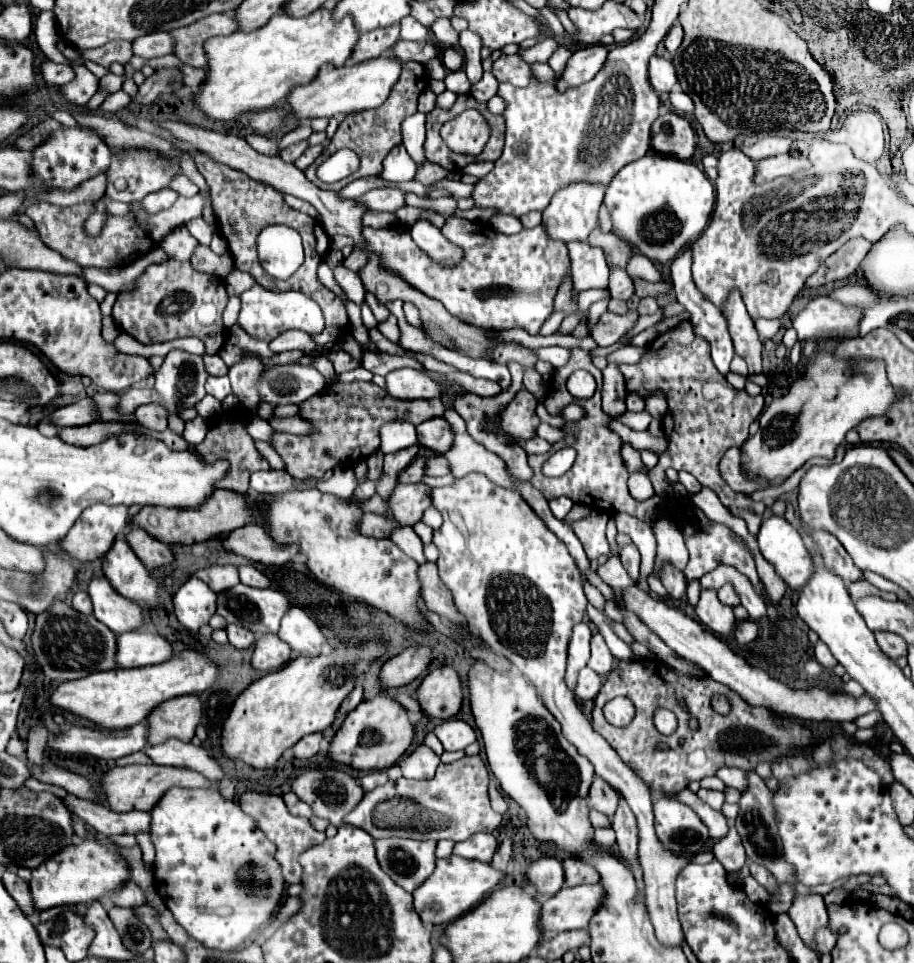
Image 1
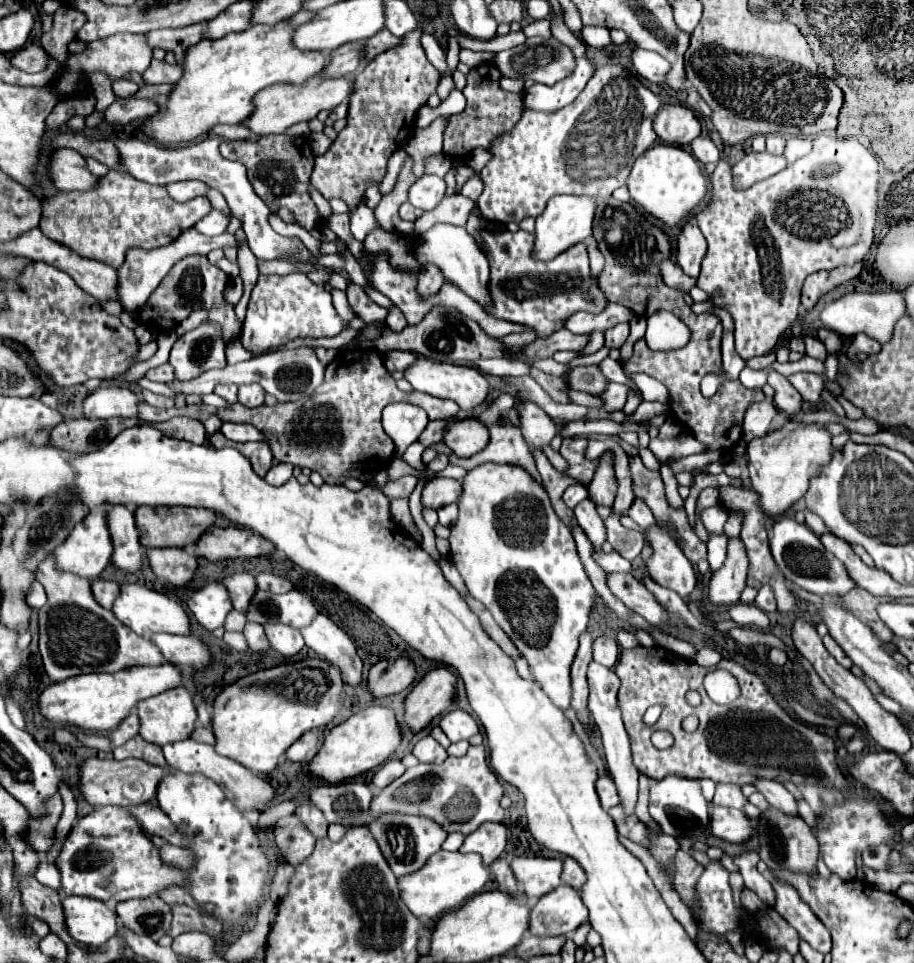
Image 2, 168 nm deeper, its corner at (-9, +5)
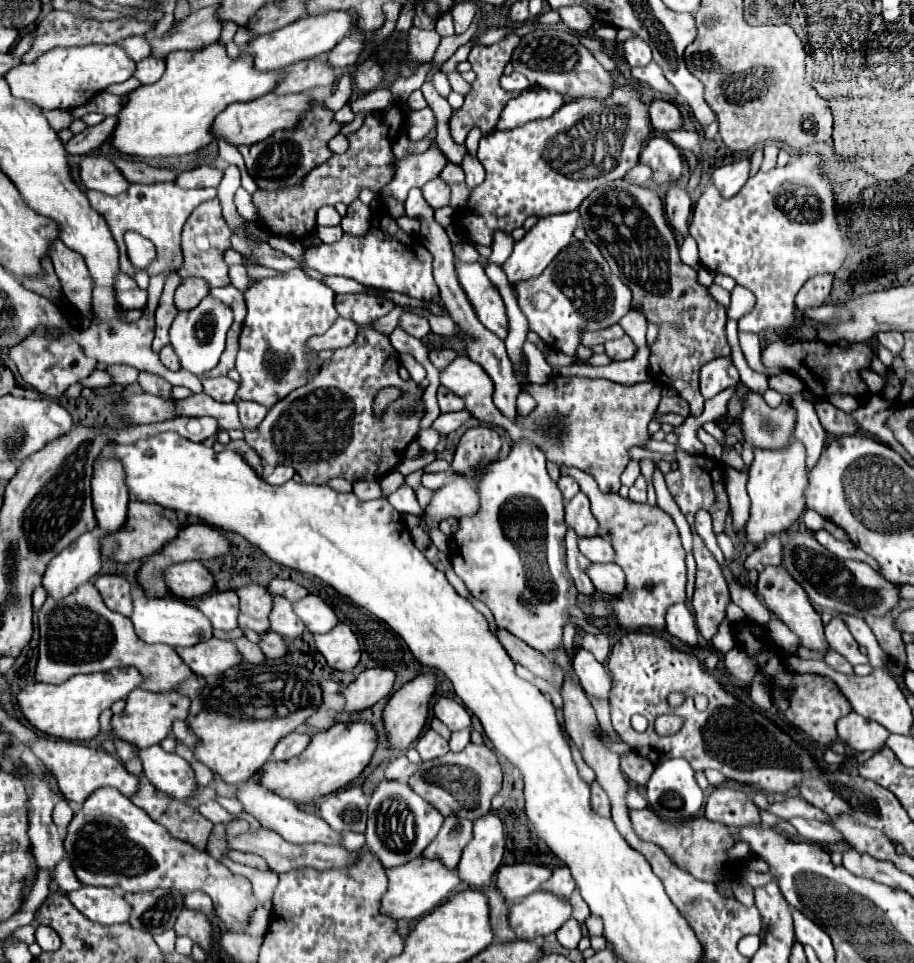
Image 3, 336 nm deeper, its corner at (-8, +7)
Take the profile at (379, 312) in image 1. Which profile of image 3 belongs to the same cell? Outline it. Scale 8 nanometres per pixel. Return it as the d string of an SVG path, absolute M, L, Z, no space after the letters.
M402 313L400 321L398 321L398 327L404 329L408 335L418 337L418 339L422 339L424 335L430 333L428 321L424 317L420 317L420 315L414 315L414 313Z

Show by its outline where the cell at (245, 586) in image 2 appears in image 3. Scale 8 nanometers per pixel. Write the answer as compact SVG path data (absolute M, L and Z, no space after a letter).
M248 583L236 589L236 595L240 597L240 615L238 615L238 625L248 627L256 633L268 631L268 613L272 609L272 595L264 585L258 583Z

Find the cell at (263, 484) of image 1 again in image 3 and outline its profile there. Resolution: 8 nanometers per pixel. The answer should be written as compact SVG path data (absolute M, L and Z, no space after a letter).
M278 465L268 477L266 477L266 483L270 485L282 485L286 481L290 481L294 475L294 469L292 467L286 467L286 465Z

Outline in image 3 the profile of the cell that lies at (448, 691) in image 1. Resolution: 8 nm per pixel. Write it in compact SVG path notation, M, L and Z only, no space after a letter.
M422 673L390 697L384 709L384 729L392 747L406 749L418 739L428 719L430 699L434 697L436 685L438 679L434 673Z

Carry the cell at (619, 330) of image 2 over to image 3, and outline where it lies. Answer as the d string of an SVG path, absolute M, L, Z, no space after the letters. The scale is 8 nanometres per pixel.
M622 335L620 339L612 339L604 347L606 347L606 355L612 357L614 361L630 359L636 353L636 347L634 347L634 343L632 343L632 339L628 335Z

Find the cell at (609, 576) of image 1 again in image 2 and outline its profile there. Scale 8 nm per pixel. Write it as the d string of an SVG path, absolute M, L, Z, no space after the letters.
M593 551L595 563L605 569L605 573L629 573L631 563L623 559L617 551Z

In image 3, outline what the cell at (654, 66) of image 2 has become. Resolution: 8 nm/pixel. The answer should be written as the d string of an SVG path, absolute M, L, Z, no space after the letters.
M628 39L624 41L624 59L630 67L644 67L652 61L652 51L642 39Z

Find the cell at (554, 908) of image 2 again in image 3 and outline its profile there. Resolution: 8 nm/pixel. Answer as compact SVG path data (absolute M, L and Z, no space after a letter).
M536 891L510 907L510 927L514 927L518 939L542 939L556 933L570 917L570 901L548 891Z

